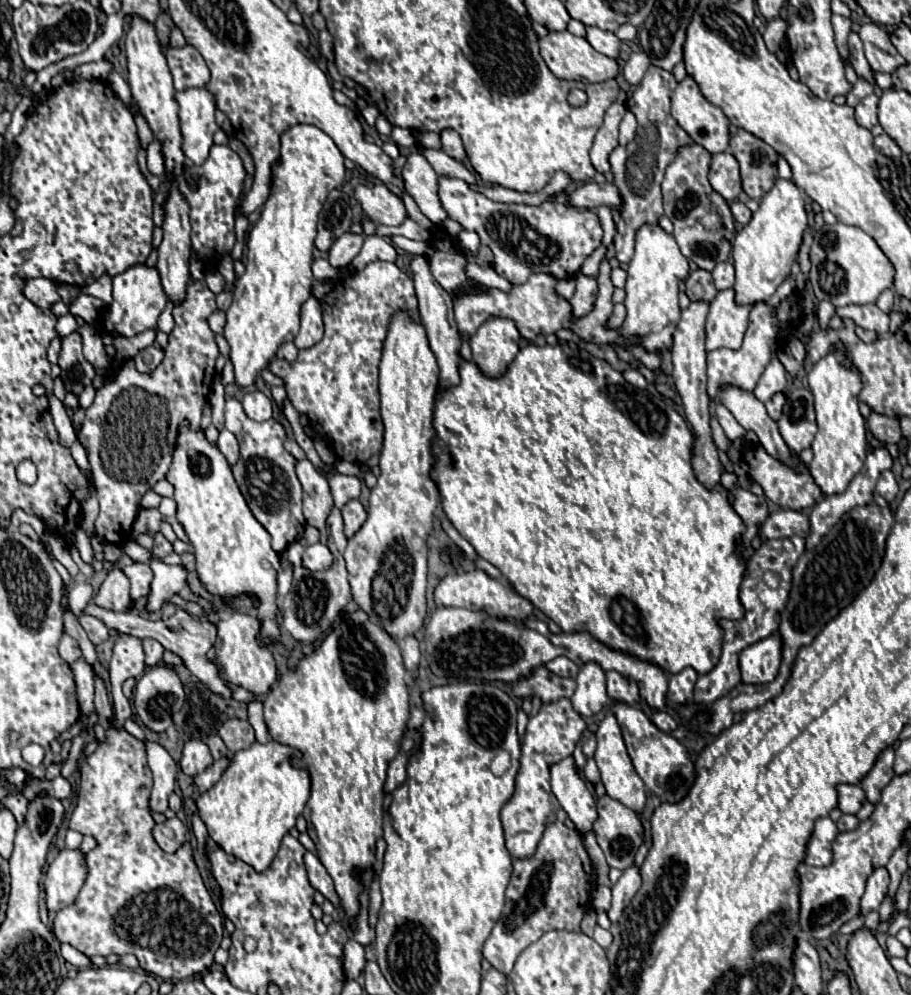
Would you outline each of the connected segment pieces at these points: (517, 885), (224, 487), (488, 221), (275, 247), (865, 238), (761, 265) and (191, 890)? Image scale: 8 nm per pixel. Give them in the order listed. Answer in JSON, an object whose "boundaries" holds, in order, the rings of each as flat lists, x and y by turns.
{"boundaries":[[[561,821,551,823,545,829,535,855,513,861,511,881,505,891,505,909,485,941,483,957,493,969,509,975,519,953,543,933,551,929,579,931,579,923,591,907,593,881,593,865,585,851,583,837]],[[187,423,179,429,179,443,173,455,171,471,167,479,175,487,177,519,185,527,185,533,193,545,197,559,197,575,201,585,215,597,229,603,235,597,251,597,257,601,251,611,259,623,259,635,273,645,279,641,277,623,277,569,279,555,271,549,271,535,255,523,235,479,227,459,213,447,203,431,191,431]],[[439,177,439,199,451,219,455,219,463,229,475,231,481,245,491,249,491,265,495,273,511,283,525,283,533,273,571,279,577,275,581,263,599,247,603,237,603,229,593,211,557,201,547,200,541,205,497,203,469,189,465,181,451,177]],[[295,125,281,137,281,159,273,165,273,185,271,195,261,209,259,221,249,231,245,273,235,281,233,303,227,309,227,323,223,327,223,337,229,343,229,359,235,369,235,385,249,387,259,379,259,373,269,367,281,343,293,341,299,331,299,309,311,297,311,287,315,277,311,273,313,263,313,239,317,215,331,189,341,187,345,181,343,155,333,143,333,139,315,125]],[[835,223,835,225,823,225,819,233,815,233,813,243,811,243,811,271,809,271,809,283,811,289,817,297,817,301,831,301,835,307,845,307,845,305,867,305,875,303,877,297,893,287,893,277,895,269,887,255,879,249,879,245,859,227,845,225,845,223]],[[777,179,773,189,763,195,753,219,737,233,733,241,733,265,735,265,735,303,755,305,767,301,783,279,791,273,791,265,797,259,803,231,807,229,805,201,799,187,793,181]],[[121,633,113,647,113,657,109,663,109,683,113,699,115,723,105,729,105,737,99,747,85,757,81,765,81,789,79,801,71,815,69,827,83,835,93,835,99,847,87,853,89,877,79,891,75,903,61,909,53,921,53,933,59,943,69,943,81,953,111,955,111,953,133,953,139,959,141,969,153,973,161,979,189,979,193,975,205,973,213,965,213,955,219,949,223,937,223,921,211,899,209,889,203,885,197,865,191,855,191,845,179,847,177,853,165,853,153,839,153,817,149,813,149,793,153,787,151,769,147,765,145,743,135,739,123,729,123,723,133,715,129,699,121,693,121,685,129,677,143,675,143,641,135,635]]]}

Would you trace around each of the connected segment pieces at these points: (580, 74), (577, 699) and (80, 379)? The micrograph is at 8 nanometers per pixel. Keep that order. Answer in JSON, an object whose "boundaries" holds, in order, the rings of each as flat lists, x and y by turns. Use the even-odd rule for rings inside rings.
{"boundaries":[[[569,31,549,33,547,37,539,39,539,47,541,47,541,57,545,59,547,67,559,79,571,79,571,81,581,81,581,83,601,83,607,79,615,79,619,73,619,65,615,59,609,59,597,53,585,37,575,37]],[[589,661,579,669,579,675,575,681,577,681,577,689,571,697,575,711,583,717,597,715,609,703,609,697,605,691,605,683,607,683,605,671,601,669,599,663]],[[77,331,63,337,63,349,59,353,59,367,61,367,61,377,65,381,67,391,81,393,85,385,91,385,95,377,95,369,91,363,85,361,81,353,81,335]]]}

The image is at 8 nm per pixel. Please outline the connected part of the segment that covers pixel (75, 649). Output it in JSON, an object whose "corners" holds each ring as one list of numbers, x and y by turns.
{"corners":[[67,633,61,637,61,643,59,643,59,653,61,653,61,657,71,665,71,663,75,663,79,657,81,657,81,649,79,649,79,645,75,643,75,639,73,637,69,637]]}

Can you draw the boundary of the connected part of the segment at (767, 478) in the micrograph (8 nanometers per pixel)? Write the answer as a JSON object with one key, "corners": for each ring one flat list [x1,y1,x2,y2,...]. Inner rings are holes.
{"corners":[[757,445,755,449,743,453,743,461,749,465,749,477,759,483,763,487,763,493,779,507,787,507,787,509,793,509,793,511,805,511,809,507,813,507,819,497,823,497,821,489,815,485,813,477,809,475,809,471,793,471,791,467,787,467,783,461,779,461,777,457,771,457,763,445]]}

